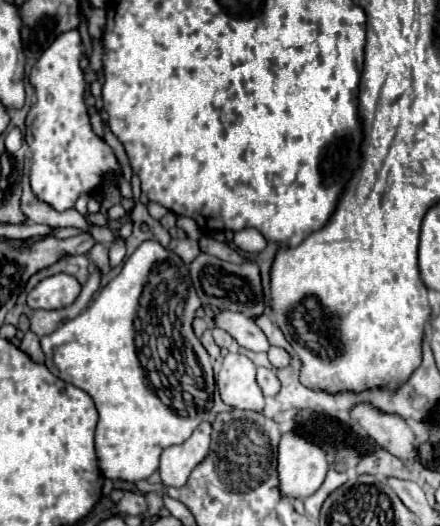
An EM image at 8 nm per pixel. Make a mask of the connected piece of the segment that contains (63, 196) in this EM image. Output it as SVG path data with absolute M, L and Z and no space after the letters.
M65 31L45 49L29 75L31 85L37 91L37 101L27 115L25 131L25 141L33 151L31 187L41 201L57 207L57 211L73 207L79 195L93 193L103 183L105 173L111 173L115 181L121 173L121 165L111 147L91 129L87 107L83 103L85 77L79 67L81 55L83 45L79 31Z

